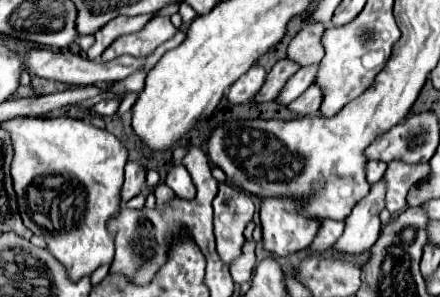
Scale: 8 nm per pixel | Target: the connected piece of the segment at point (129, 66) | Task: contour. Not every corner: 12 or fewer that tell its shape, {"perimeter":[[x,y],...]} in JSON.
{"perimeter":[[185,33],[149,57],[117,57],[109,63],[75,53],[31,49],[17,55],[43,79],[71,85],[121,81],[183,43]]}

